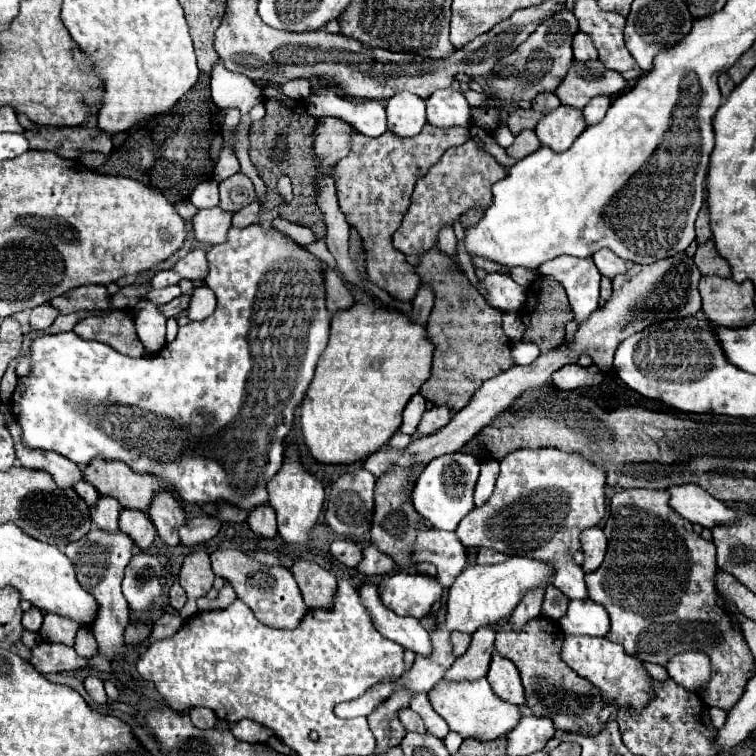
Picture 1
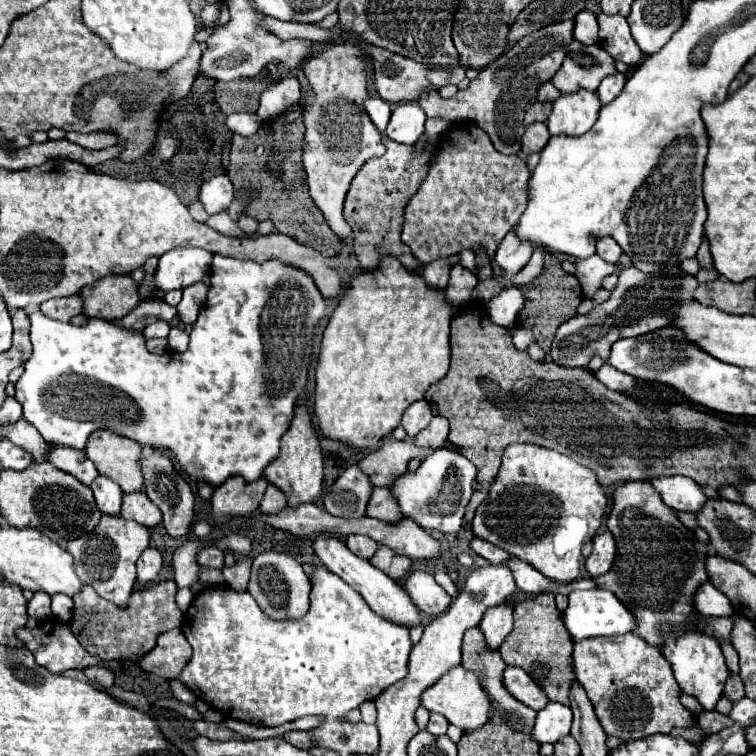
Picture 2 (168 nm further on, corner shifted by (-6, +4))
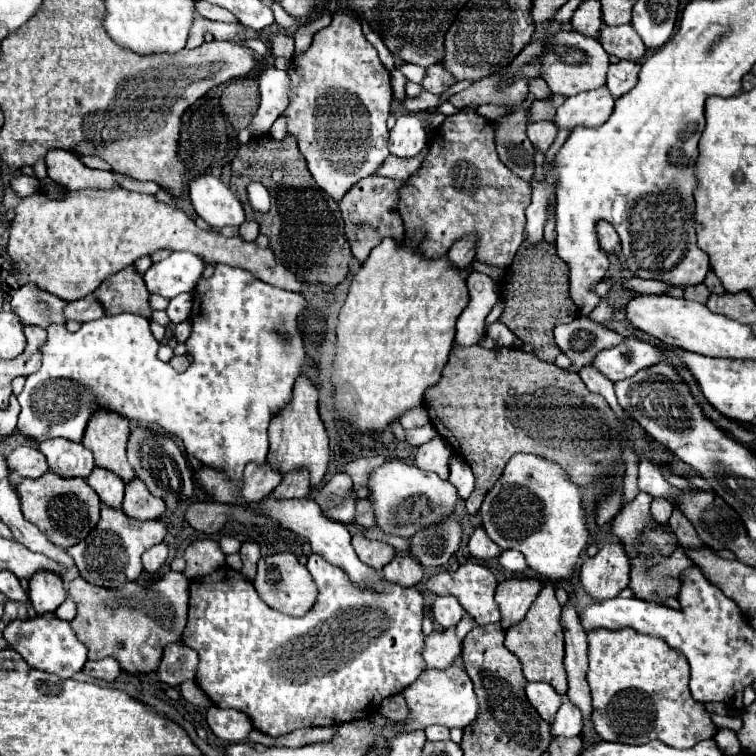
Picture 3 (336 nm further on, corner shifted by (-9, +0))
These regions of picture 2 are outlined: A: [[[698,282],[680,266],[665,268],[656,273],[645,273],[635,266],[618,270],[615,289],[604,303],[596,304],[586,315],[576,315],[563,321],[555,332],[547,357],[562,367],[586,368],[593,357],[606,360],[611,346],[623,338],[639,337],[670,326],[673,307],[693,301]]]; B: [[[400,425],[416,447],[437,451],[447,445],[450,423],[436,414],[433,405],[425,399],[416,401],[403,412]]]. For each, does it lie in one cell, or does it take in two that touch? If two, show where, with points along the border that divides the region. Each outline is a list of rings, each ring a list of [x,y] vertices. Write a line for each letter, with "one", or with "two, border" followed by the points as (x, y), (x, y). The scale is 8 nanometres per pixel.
A: one
B: two, border (435, 413), (430, 418), (427, 426), (413, 439)

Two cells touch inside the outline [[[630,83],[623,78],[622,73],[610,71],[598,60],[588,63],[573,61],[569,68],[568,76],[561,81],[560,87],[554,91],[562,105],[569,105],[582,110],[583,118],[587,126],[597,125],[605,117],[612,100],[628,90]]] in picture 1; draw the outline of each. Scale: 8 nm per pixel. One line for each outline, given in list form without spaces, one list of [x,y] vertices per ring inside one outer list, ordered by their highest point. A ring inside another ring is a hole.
[[[598,60],[588,63],[573,61],[568,76],[554,93],[562,105],[582,110],[595,97],[606,96],[614,100],[629,87],[630,83],[622,73],[608,70]]]
[[[600,96],[589,101],[585,108],[582,109],[582,114],[587,126],[597,125],[605,117],[612,100],[610,97]]]

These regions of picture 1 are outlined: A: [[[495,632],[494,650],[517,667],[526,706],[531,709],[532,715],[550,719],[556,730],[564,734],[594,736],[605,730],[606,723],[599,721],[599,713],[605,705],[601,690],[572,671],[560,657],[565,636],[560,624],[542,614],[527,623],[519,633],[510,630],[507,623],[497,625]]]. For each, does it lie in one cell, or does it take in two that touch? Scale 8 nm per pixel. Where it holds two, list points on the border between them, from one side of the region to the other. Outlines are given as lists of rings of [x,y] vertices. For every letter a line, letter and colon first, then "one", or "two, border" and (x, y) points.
A: one

